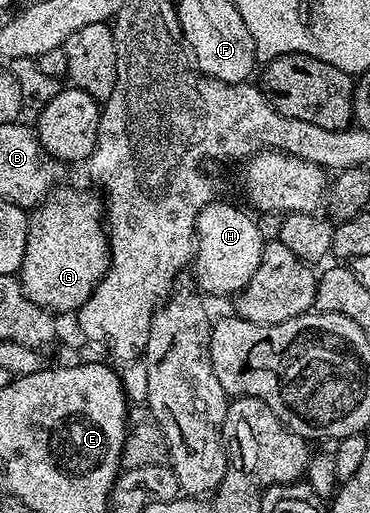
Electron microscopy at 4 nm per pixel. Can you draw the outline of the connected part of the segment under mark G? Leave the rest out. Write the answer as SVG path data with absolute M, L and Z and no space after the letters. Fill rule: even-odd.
M55 188L29 214L28 243L20 270L22 289L31 303L55 315L81 309L110 267L110 238L104 228L104 205L99 194L62 188Z

